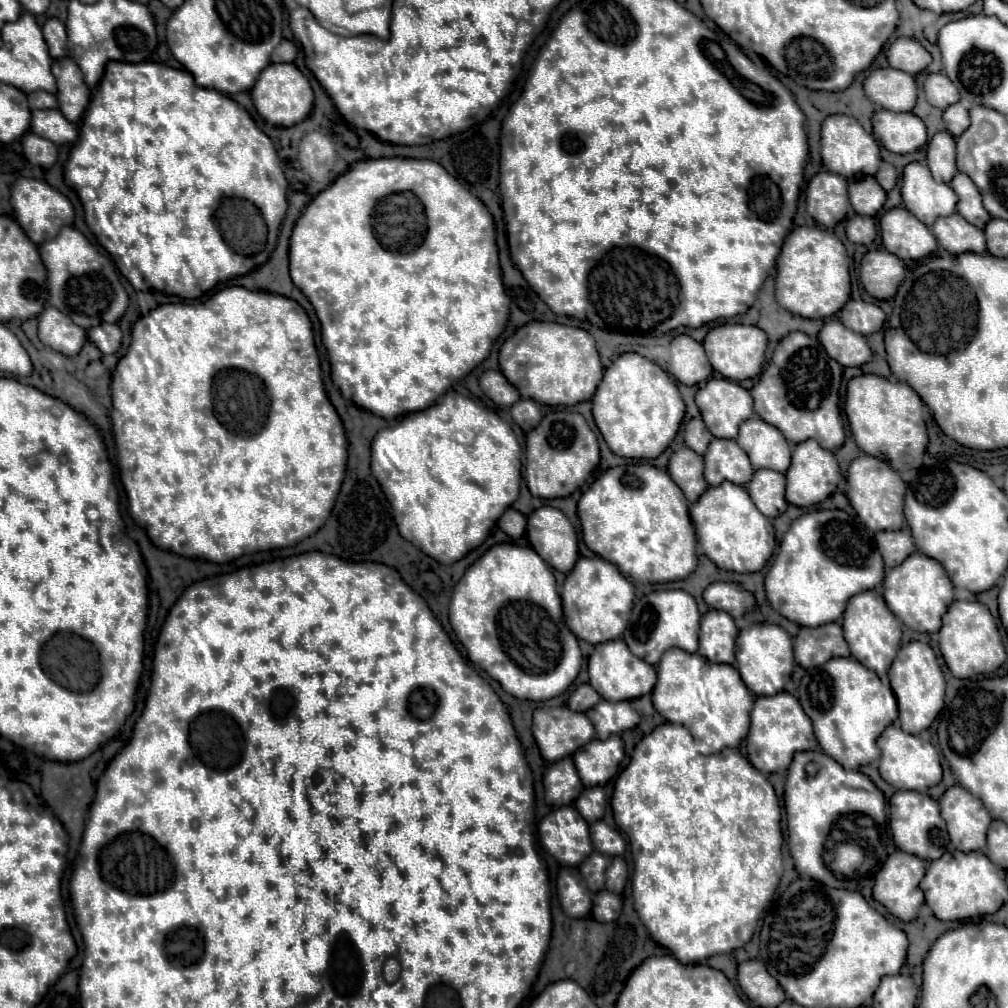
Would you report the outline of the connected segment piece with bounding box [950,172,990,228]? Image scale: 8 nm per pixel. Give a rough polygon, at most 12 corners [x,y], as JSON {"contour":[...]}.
{"contour":[[958,172],[950,188],[956,206],[970,224],[984,228],[990,214],[966,174]]}

